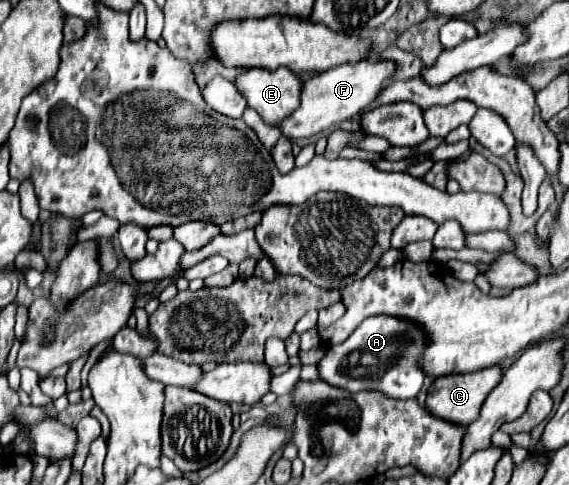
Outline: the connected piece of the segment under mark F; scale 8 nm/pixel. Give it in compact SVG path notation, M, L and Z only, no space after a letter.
M361 60L359 64L353 66L343 64L319 72L311 78L305 78L301 84L299 108L277 124L281 136L289 140L307 140L329 130L333 124L359 114L359 110L363 110L367 104L375 100L375 96L379 94L379 90L383 90L383 86L389 82L393 72L395 72L395 64L389 60L379 60L375 64L371 60Z

